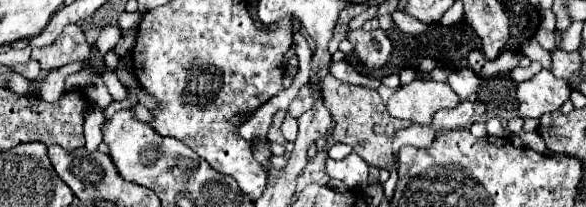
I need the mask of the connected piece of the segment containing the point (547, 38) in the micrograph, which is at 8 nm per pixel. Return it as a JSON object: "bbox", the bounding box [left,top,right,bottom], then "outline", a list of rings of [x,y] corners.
{"bbox":[534,28,555,52],"outline":[[[539,28],[537,30],[537,33],[535,33],[534,38],[536,38],[537,42],[540,44],[540,46],[551,52],[555,48],[555,40],[554,40],[554,33],[553,32],[547,32],[542,28]]]}

